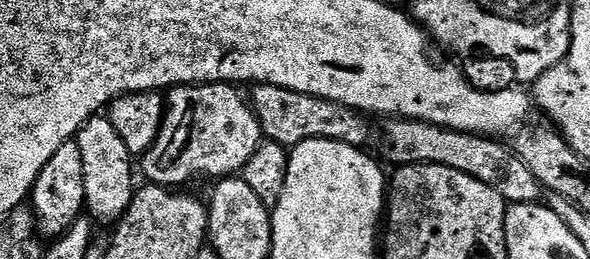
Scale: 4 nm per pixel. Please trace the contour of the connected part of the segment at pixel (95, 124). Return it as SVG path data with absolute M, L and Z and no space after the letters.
M105 114L90 118L77 132L75 139L79 146L79 154L83 154L84 211L97 222L100 220L120 221L133 201L135 158L127 150L123 138L119 138L115 126L111 126L109 117Z

